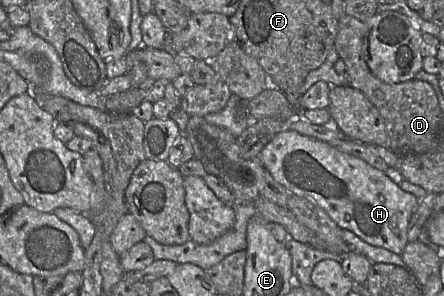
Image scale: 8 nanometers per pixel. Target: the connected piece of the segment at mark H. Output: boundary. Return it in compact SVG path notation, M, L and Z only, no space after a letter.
M288 128L276 134L264 146L259 158L265 169L290 194L315 202L340 228L353 232L370 245L383 247L399 255L403 253L408 243L409 222L420 200L402 190L385 172L372 167L360 158L343 153L333 144L302 135Z

